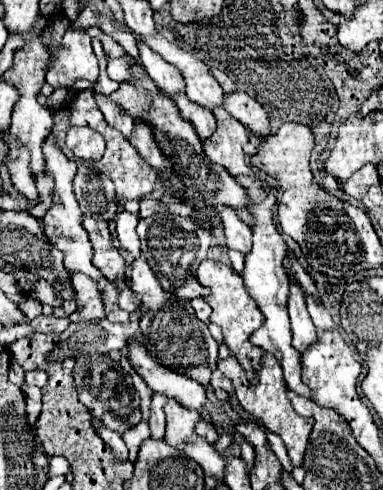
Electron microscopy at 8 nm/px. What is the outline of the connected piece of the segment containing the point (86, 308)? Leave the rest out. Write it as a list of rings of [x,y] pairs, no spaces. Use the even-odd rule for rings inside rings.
[[[73,272],[71,282],[77,294],[77,310],[71,314],[71,320],[105,318],[105,308],[101,304],[101,290],[97,288],[97,282],[89,276],[81,276],[81,272]]]

